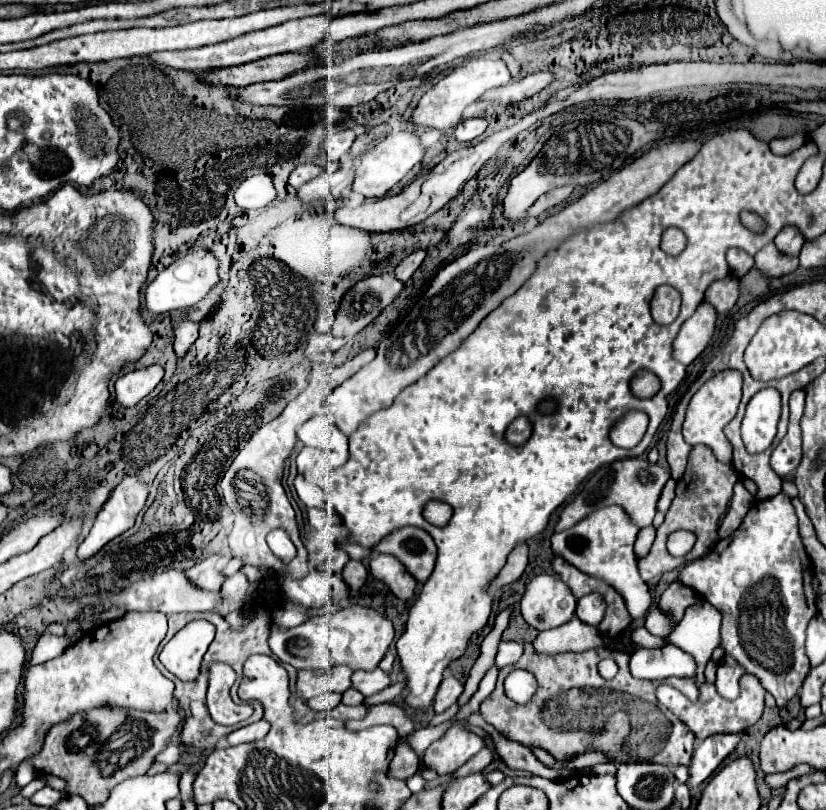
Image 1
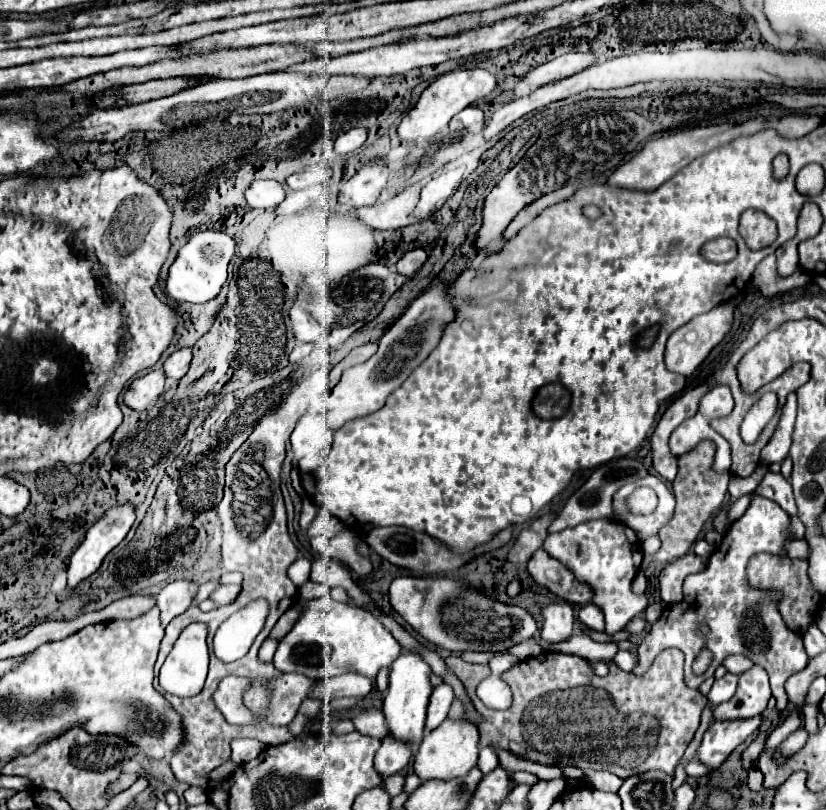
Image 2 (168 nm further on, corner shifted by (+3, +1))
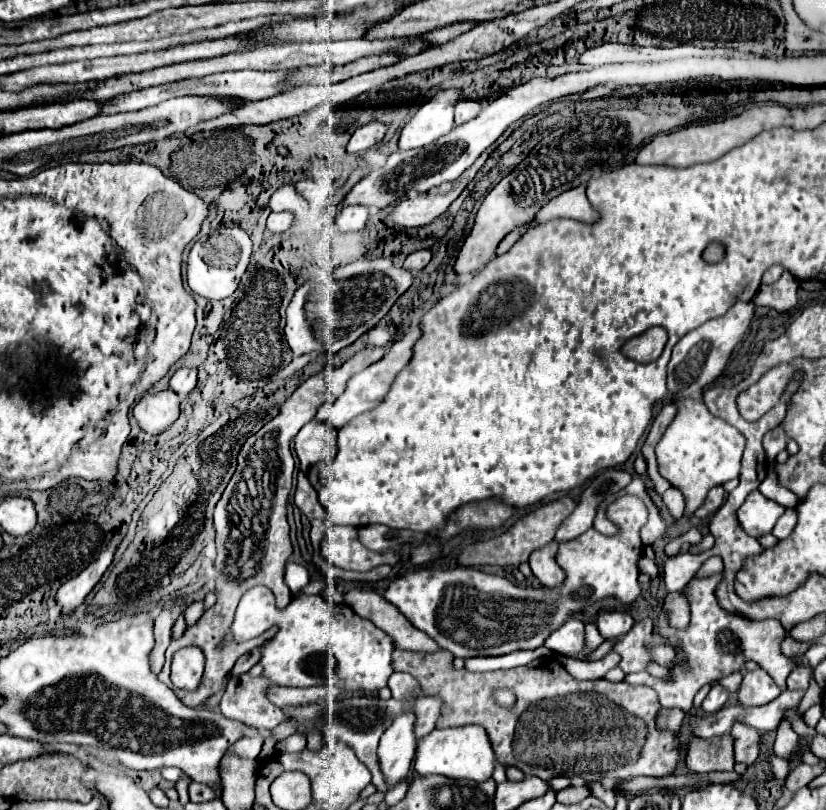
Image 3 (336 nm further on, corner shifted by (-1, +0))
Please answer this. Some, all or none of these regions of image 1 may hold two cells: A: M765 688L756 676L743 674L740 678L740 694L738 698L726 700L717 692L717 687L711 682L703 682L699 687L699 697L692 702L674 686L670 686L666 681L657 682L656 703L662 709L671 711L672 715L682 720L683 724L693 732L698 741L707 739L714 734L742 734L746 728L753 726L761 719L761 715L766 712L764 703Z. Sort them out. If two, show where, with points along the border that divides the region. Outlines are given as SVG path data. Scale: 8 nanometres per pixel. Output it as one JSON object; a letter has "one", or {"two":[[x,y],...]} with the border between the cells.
{"A":"one"}

